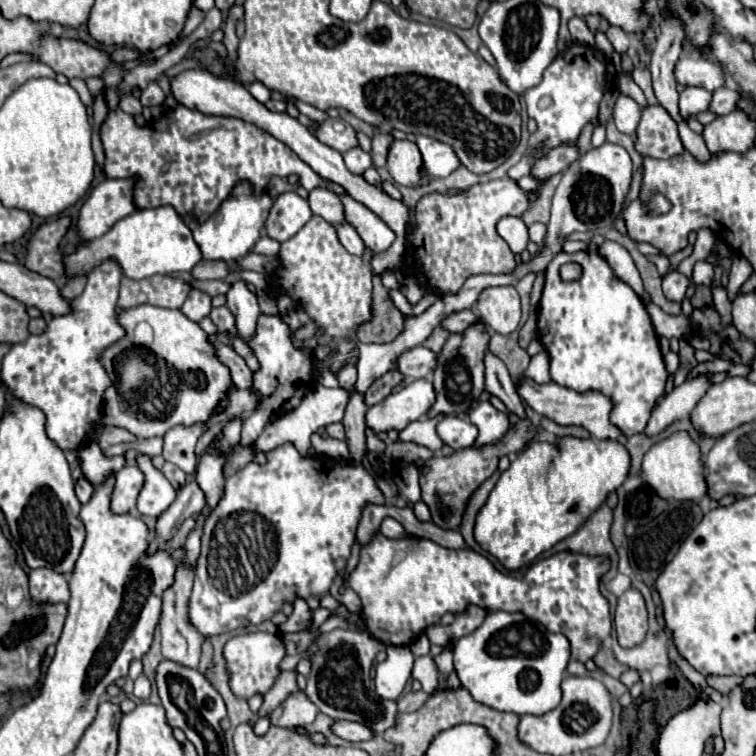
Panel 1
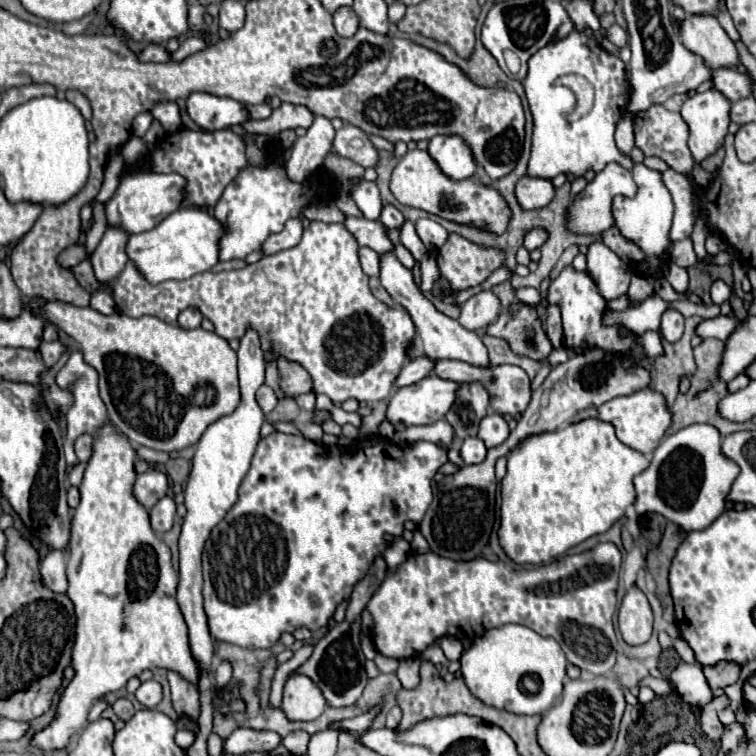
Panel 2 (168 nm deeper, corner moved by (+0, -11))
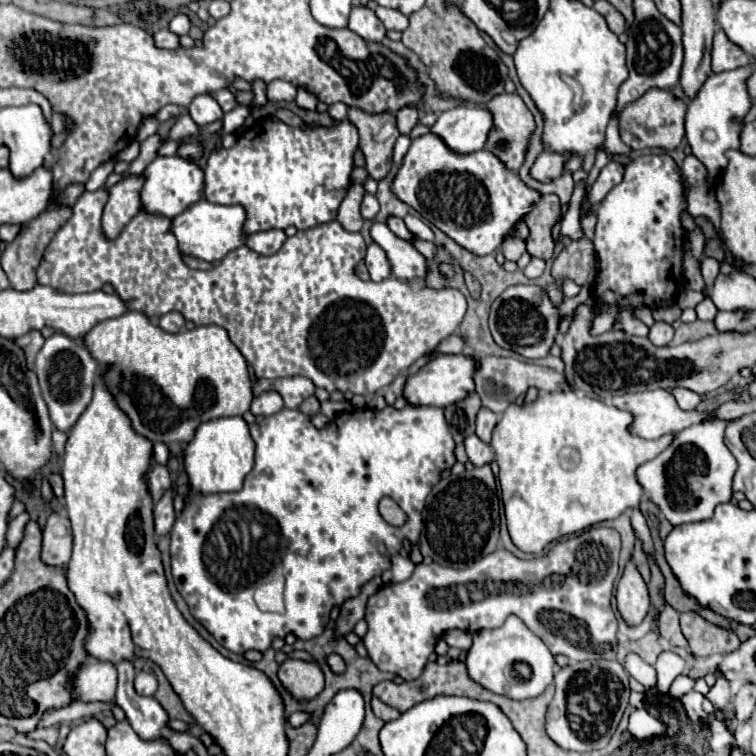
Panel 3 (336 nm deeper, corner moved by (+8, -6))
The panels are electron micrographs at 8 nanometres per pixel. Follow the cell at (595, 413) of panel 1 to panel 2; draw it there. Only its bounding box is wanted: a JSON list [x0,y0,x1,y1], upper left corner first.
[598,387,672,455]

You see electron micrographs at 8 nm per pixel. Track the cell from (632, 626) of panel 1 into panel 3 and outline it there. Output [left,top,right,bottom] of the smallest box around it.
[616,562,650,626]

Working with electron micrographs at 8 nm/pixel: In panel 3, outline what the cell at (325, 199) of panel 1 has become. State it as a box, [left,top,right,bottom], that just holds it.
[370,222,426,280]

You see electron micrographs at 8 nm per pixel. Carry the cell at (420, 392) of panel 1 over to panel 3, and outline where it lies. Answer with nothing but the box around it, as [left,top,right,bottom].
[402,354,474,408]

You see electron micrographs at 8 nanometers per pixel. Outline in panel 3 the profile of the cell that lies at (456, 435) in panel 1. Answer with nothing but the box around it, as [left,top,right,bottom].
[464,434,492,466]

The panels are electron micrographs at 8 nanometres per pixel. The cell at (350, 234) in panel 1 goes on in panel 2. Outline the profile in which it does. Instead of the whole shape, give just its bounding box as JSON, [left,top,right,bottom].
[360,247,380,277]

